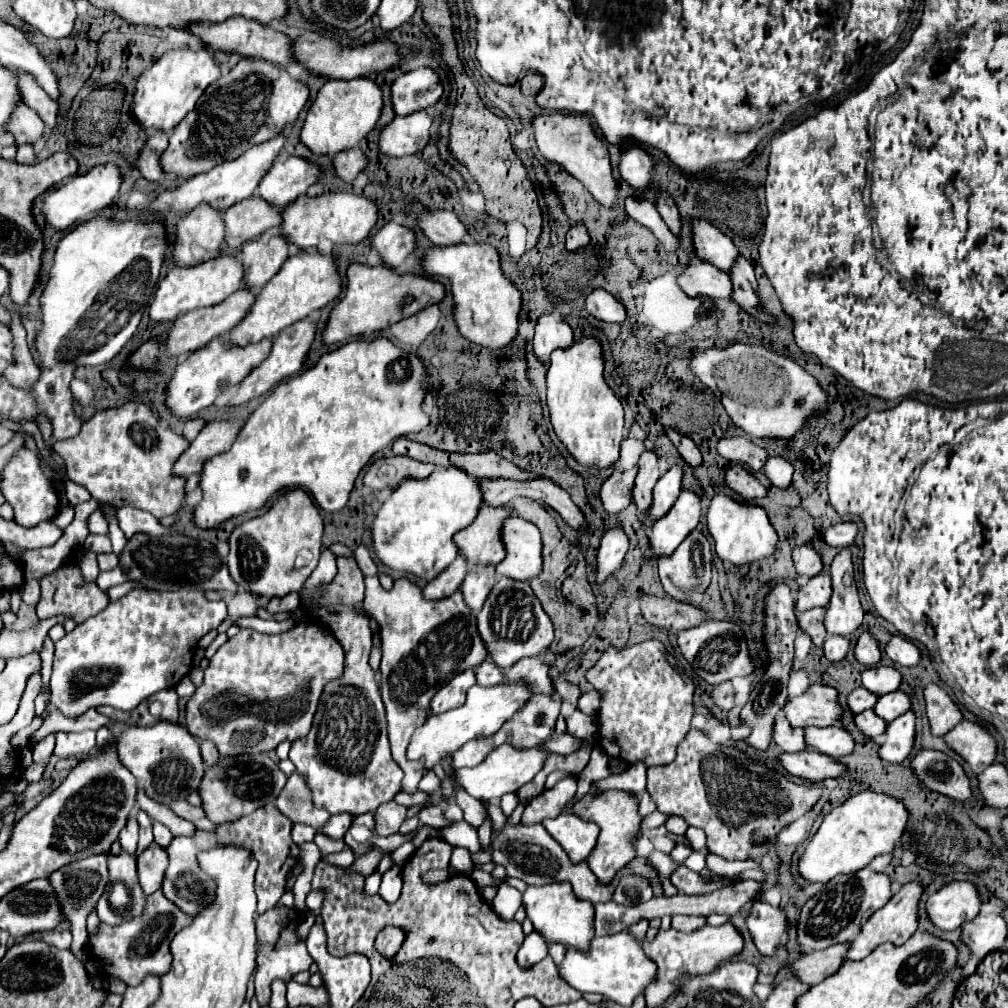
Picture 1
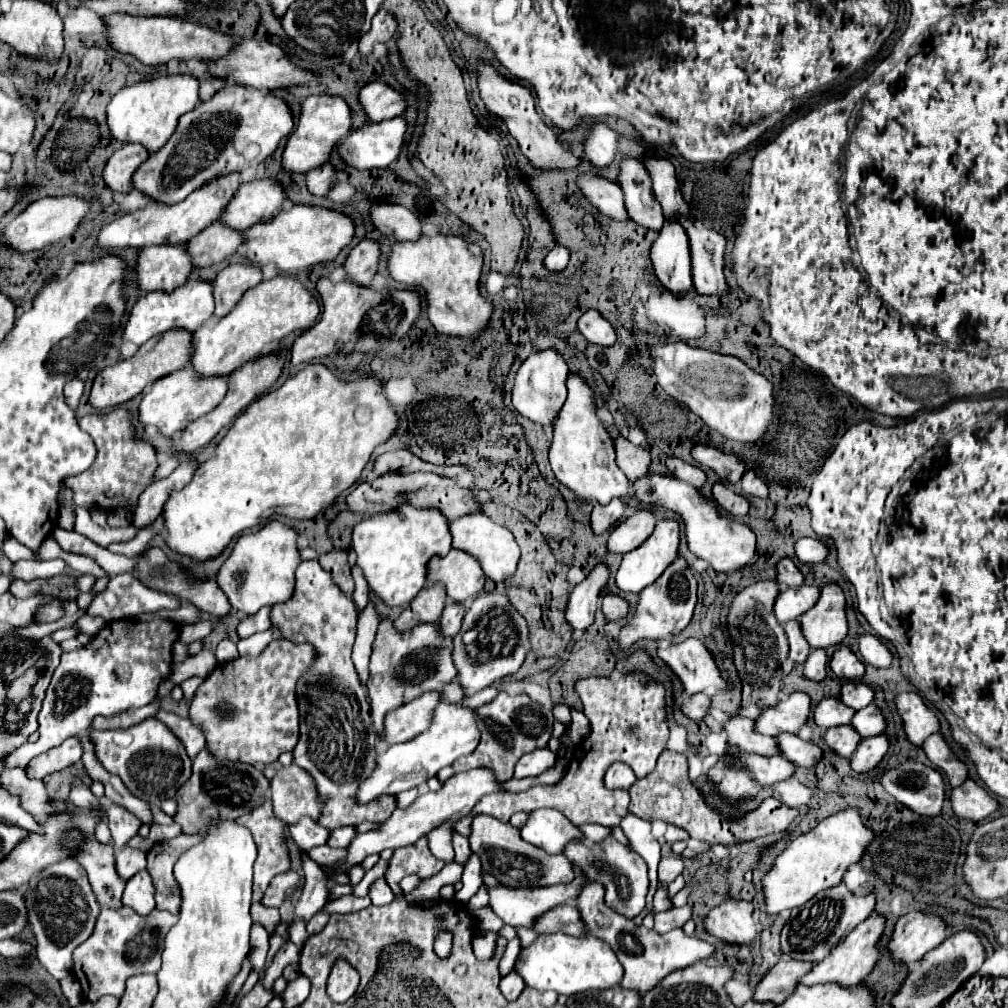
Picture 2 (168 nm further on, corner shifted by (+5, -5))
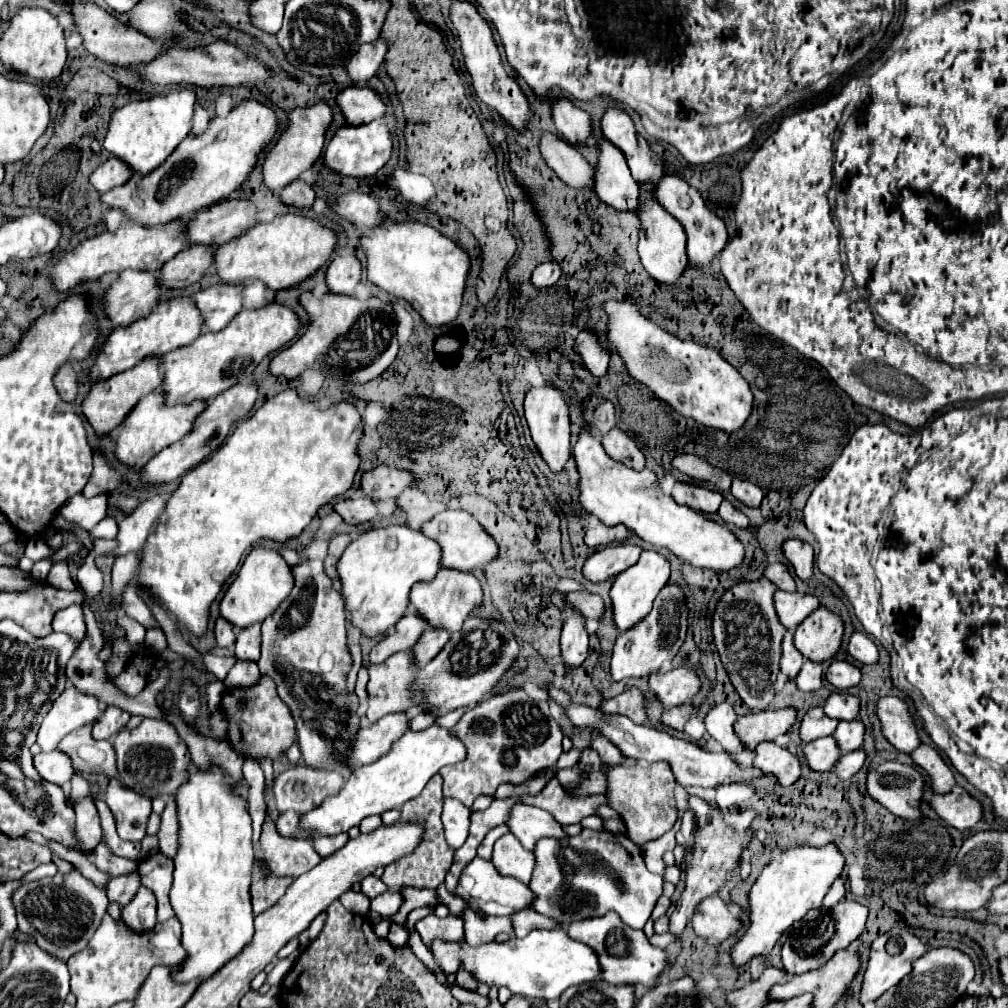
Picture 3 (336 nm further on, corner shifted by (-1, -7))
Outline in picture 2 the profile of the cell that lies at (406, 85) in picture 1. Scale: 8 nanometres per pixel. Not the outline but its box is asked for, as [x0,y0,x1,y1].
[358,81,406,123]

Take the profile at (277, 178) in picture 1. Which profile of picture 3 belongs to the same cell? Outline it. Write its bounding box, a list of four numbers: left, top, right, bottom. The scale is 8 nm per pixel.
[188,199,258,245]

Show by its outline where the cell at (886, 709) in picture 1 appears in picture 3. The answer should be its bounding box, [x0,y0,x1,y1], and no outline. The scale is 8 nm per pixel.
[834,719,866,753]

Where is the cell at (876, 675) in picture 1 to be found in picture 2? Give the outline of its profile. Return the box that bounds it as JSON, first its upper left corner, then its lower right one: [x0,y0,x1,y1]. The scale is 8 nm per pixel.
[838,681,874,711]

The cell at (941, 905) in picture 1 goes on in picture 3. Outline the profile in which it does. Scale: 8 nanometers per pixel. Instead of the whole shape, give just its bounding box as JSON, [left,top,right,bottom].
[860,927,928,1003]

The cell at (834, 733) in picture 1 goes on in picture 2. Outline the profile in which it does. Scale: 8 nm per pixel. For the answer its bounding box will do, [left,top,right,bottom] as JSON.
[776,733,822,767]

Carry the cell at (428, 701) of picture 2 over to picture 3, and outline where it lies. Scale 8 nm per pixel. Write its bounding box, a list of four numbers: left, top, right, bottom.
[348,711,410,765]

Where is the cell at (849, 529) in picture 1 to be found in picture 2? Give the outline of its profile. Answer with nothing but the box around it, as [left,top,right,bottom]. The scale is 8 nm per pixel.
[794,537,828,565]

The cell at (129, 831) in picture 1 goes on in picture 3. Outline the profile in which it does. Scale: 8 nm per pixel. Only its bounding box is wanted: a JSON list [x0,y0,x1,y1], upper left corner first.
[104,779,152,841]

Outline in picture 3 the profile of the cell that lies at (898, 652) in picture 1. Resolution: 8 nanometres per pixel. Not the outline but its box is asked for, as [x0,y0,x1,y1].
[848,631,880,665]

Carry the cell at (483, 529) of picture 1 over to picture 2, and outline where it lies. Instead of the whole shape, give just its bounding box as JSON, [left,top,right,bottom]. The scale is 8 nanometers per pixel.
[426,551,486,603]

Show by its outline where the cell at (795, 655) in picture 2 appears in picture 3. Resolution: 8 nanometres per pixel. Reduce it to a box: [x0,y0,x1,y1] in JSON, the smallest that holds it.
[780,631,804,677]

